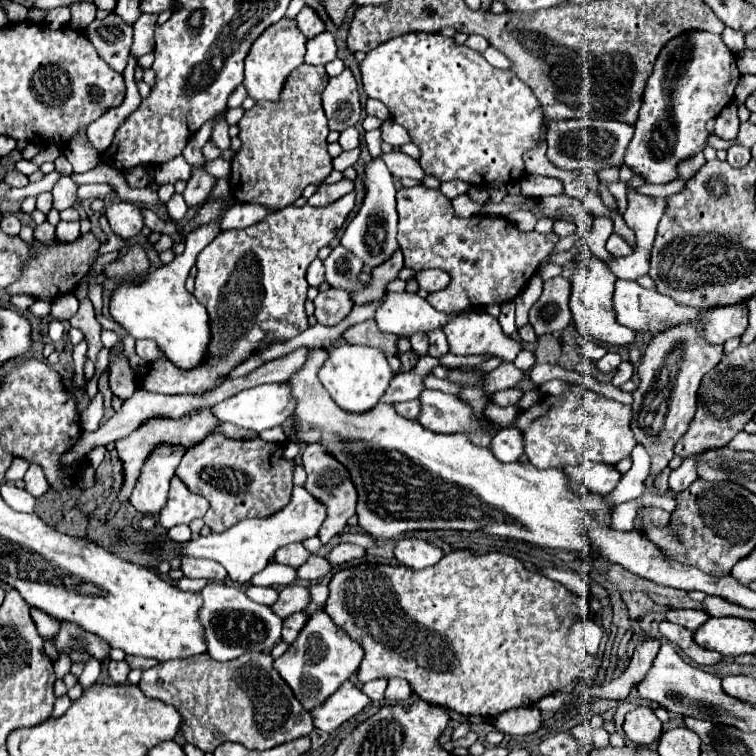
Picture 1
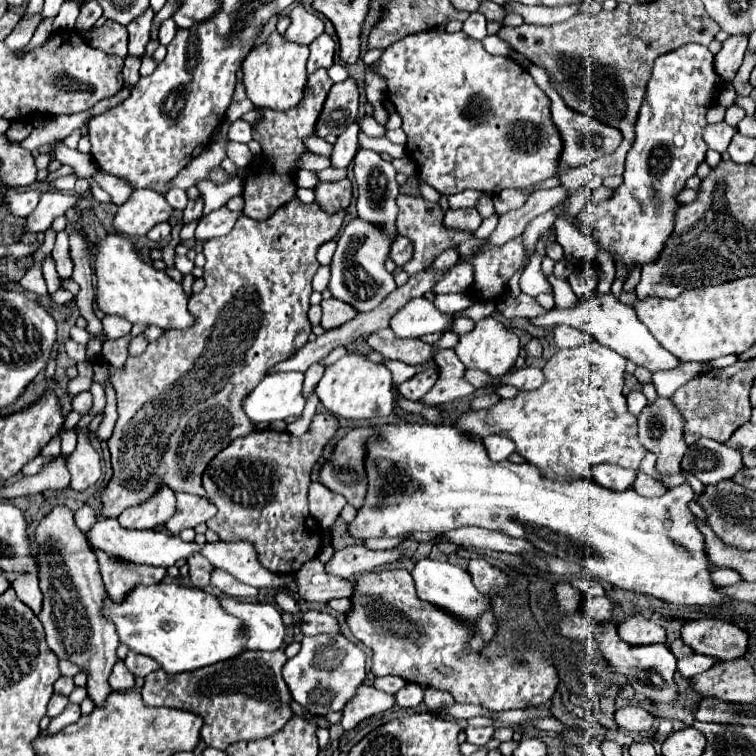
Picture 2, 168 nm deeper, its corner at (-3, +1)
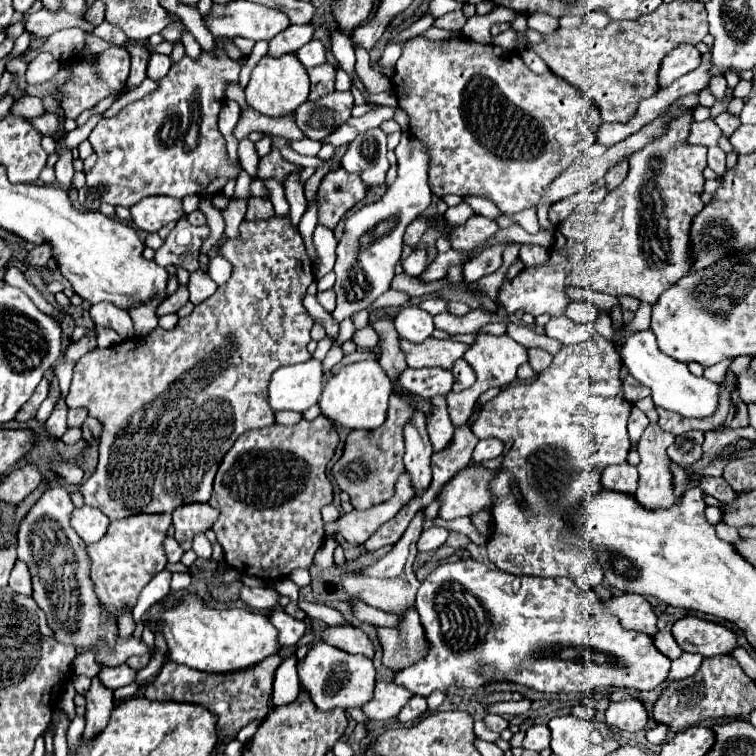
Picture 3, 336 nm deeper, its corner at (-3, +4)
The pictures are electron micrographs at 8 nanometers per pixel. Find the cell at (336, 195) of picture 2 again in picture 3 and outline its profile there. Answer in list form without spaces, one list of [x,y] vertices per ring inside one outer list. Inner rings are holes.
[[[343,168],[325,174],[319,184],[319,224],[333,230],[343,214],[365,198],[365,192],[367,186],[357,174],[347,174]]]

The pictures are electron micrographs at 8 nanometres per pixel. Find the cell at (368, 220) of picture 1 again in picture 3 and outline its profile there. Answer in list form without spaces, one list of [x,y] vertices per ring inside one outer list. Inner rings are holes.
[[[379,128],[359,134],[349,144],[341,166],[351,174],[359,174],[367,186],[383,186],[389,170],[385,134]]]

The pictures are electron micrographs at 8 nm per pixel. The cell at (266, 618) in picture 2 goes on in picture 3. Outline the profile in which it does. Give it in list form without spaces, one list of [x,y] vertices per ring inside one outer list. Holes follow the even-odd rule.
[[[273,608],[273,610],[267,614],[267,618],[271,618],[271,624],[279,630],[277,640],[279,640],[279,644],[281,644],[283,648],[289,648],[289,646],[297,644],[297,640],[299,640],[299,638],[303,636],[303,632],[305,632],[305,622],[291,618],[287,612],[283,612],[283,608],[281,608],[281,610],[279,610],[279,608]]]

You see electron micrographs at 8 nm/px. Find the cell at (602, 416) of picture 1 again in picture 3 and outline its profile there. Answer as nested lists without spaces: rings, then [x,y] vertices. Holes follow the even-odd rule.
[[[603,336],[589,338],[575,346],[563,346],[555,356],[547,372],[541,372],[529,384],[517,384],[503,388],[501,394],[489,400],[479,414],[479,438],[499,438],[505,442],[505,474],[501,474],[491,490],[495,494],[495,526],[497,530],[487,542],[489,560],[503,572],[515,576],[567,576],[581,590],[593,590],[603,580],[603,568],[597,562],[593,552],[585,550],[585,542],[579,538],[571,538],[565,534],[565,518],[567,508],[571,508],[577,500],[591,496],[597,488],[601,488],[599,476],[601,470],[609,464],[625,464],[627,454],[631,450],[629,434],[627,434],[627,418],[631,414],[631,402],[621,396],[621,358],[615,346]],[[515,480],[521,488],[525,502],[531,506],[529,512],[523,512],[515,498],[509,492],[509,484]]]

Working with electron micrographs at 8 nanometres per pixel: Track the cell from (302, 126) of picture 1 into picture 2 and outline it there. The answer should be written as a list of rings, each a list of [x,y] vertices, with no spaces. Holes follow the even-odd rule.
[[[325,69],[315,71],[309,75],[305,97],[301,103],[289,111],[267,111],[263,109],[263,121],[253,129],[253,139],[263,145],[263,153],[269,155],[261,167],[253,167],[251,175],[245,179],[245,207],[243,213],[255,221],[265,221],[275,213],[277,207],[287,203],[295,197],[295,171],[297,171],[297,159],[301,153],[305,153],[303,137],[315,135],[315,119],[319,117],[319,111],[325,103],[325,97],[329,93],[331,79]]]

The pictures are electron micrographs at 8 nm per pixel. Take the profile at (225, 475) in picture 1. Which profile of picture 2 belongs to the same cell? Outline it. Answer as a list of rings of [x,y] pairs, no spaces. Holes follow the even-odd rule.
[[[319,413],[301,437],[265,429],[235,439],[203,473],[207,499],[217,507],[217,515],[207,521],[207,527],[227,543],[249,541],[257,551],[259,563],[271,573],[293,575],[299,571],[305,561],[317,557],[323,543],[323,529],[309,513],[307,491],[311,469],[321,459],[337,427],[335,415]]]

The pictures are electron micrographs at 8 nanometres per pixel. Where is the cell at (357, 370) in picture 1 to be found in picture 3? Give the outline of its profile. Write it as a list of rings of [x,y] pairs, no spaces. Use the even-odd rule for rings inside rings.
[[[363,360],[355,364],[343,366],[337,374],[333,374],[321,394],[321,414],[331,418],[333,422],[347,426],[351,430],[373,430],[385,422],[387,402],[393,392],[391,380],[383,372],[377,360]]]

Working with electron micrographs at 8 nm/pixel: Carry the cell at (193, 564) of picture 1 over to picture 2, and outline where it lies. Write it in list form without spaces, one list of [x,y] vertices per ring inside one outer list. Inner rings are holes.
[[[215,569],[213,575],[211,575],[211,583],[217,585],[223,593],[227,593],[227,595],[231,595],[231,597],[237,597],[237,599],[255,599],[255,597],[259,595],[259,589],[257,589],[257,587],[239,583],[239,581],[237,581],[233,575],[229,575],[227,571]]]

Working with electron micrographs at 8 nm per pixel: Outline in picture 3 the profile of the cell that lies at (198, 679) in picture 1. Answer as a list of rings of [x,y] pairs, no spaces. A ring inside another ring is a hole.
[[[267,656],[263,664],[257,664],[255,668],[243,668],[243,672],[225,672],[225,674],[213,674],[213,672],[195,672],[193,668],[165,662],[159,674],[151,684],[145,688],[147,700],[173,700],[173,702],[189,702],[205,706],[211,714],[217,716],[217,736],[219,738],[233,738],[237,732],[247,726],[253,720],[265,720],[267,714],[273,710],[273,676],[279,664],[283,662],[283,656]]]

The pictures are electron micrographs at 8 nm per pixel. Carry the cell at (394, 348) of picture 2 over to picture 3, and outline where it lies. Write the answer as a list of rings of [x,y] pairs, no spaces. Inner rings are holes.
[[[427,338],[425,342],[413,344],[409,340],[401,340],[399,346],[403,348],[403,354],[407,358],[409,368],[427,368],[427,366],[439,366],[439,368],[451,368],[455,360],[459,360],[465,350],[469,348],[467,344],[455,342],[451,338],[447,340],[435,340]]]

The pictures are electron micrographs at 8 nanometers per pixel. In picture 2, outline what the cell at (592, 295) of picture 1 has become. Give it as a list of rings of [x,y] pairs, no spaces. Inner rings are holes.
[[[595,291],[595,299],[589,301],[579,301],[577,307],[573,309],[551,309],[545,315],[539,315],[535,319],[529,319],[531,325],[535,327],[553,327],[559,323],[577,327],[581,331],[587,331],[597,343],[601,343],[603,347],[609,347],[611,351],[619,353],[621,357],[625,357],[627,361],[645,367],[649,373],[657,373],[657,371],[667,371],[667,369],[675,369],[679,367],[679,359],[671,353],[667,353],[657,341],[655,337],[649,333],[649,329],[637,319],[637,313],[633,307],[629,305],[621,305],[617,299],[611,297],[611,293],[607,295],[599,295]]]

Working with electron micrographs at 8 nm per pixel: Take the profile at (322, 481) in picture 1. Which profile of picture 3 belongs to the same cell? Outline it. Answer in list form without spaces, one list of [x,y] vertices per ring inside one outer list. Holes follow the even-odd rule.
[[[393,394],[383,428],[375,428],[375,432],[353,430],[347,436],[343,456],[333,464],[331,474],[333,474],[335,482],[339,484],[339,488],[349,494],[353,508],[367,510],[367,508],[391,498],[393,484],[405,468],[403,466],[403,424],[411,418],[413,408],[419,408],[421,412],[429,412],[429,400],[423,400],[419,396],[401,398],[401,396]]]

